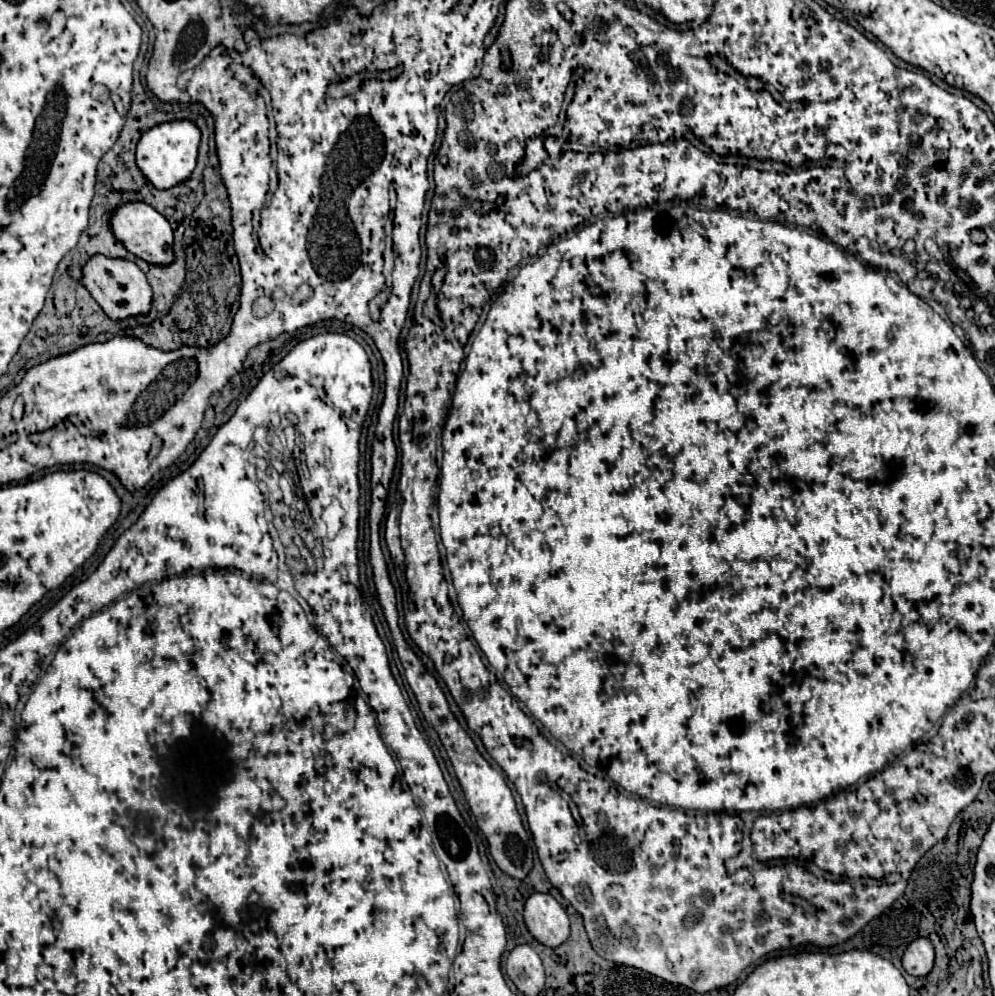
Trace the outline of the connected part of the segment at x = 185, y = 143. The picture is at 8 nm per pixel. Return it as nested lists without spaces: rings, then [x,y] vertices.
[[[189,119],[155,125],[143,133],[137,145],[137,165],[157,189],[171,189],[183,183],[185,179],[189,179],[189,175],[193,173],[195,163],[197,163],[199,141],[201,141],[201,131]]]

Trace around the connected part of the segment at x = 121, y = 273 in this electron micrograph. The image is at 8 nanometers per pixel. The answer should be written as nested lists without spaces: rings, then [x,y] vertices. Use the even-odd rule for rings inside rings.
[[[95,255],[83,267],[83,285],[89,289],[93,299],[99,303],[99,307],[105,311],[105,315],[111,321],[119,321],[135,315],[147,315],[151,309],[151,299],[153,299],[151,285],[145,273],[133,261]]]

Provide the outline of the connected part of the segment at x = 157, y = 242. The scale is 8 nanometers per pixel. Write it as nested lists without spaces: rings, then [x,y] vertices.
[[[131,201],[119,209],[115,209],[113,217],[113,233],[115,237],[139,259],[147,261],[149,265],[171,265],[175,261],[175,253],[173,253],[173,231],[169,221],[151,205],[143,203],[143,201]]]

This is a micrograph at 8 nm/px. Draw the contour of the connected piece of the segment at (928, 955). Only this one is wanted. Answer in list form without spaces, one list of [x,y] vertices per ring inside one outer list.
[[[919,937],[907,947],[903,955],[903,969],[909,975],[925,977],[933,969],[933,959],[935,959],[935,953],[933,953],[931,941],[925,937]]]

